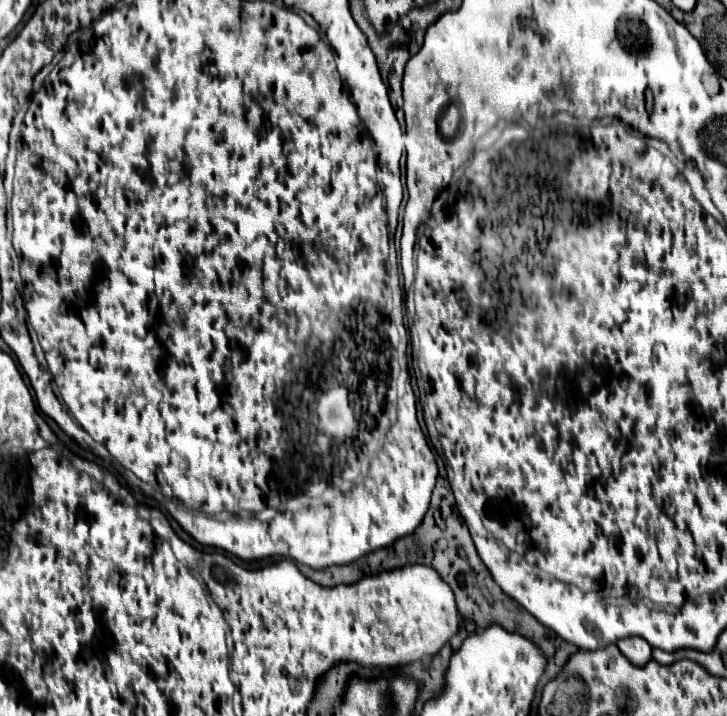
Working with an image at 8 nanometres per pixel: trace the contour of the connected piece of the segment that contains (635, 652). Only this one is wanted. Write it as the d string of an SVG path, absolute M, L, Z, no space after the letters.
M628 636L618 640L618 648L636 666L644 666L652 658L652 646L640 636Z

